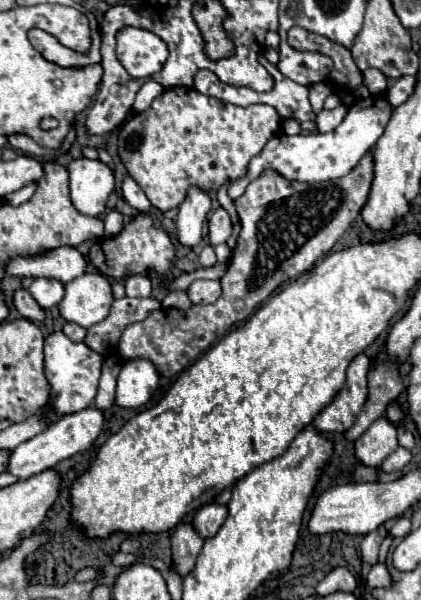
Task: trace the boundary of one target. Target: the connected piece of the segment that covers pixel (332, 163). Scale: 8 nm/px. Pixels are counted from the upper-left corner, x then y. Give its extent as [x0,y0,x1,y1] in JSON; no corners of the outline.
[229,95,393,199]

